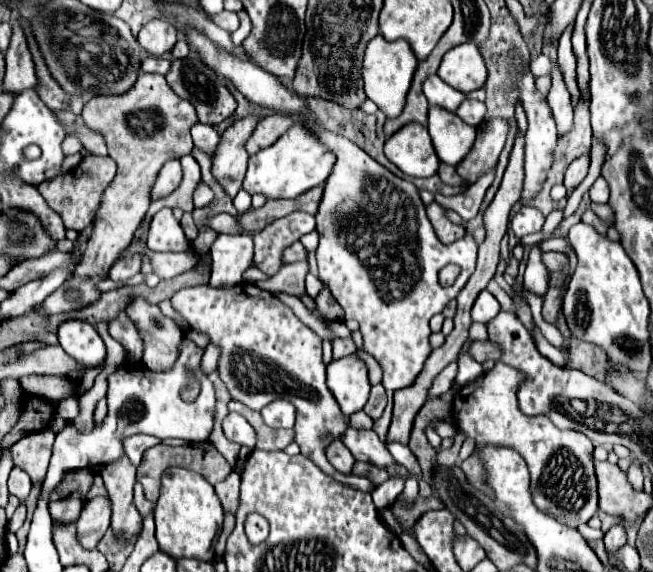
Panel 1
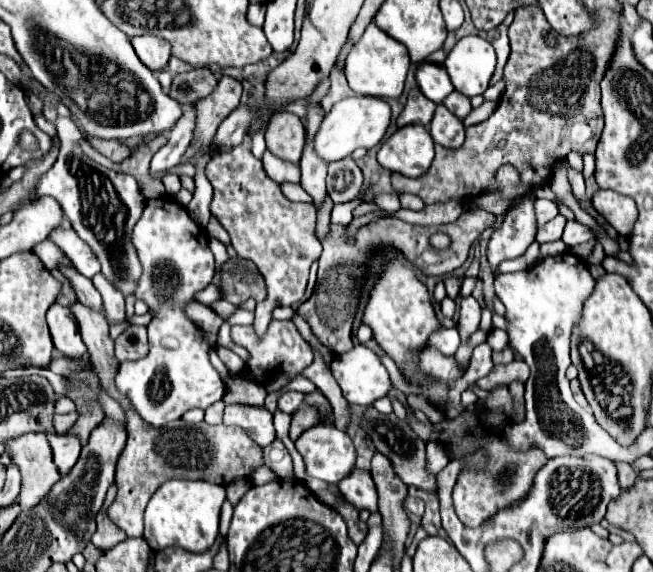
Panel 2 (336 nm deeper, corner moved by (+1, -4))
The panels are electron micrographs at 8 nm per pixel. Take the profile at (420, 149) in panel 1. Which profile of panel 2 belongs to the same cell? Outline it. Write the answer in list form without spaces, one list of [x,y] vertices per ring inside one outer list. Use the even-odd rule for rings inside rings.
[[[409,124],[381,144],[377,160],[391,172],[417,178],[429,170],[433,154],[433,138],[429,130],[423,124]]]

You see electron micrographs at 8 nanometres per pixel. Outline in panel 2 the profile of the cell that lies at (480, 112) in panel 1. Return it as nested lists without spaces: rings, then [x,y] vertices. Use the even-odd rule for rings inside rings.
[[[451,92],[449,98],[445,98],[443,104],[445,104],[457,118],[461,118],[461,120],[471,112],[471,102],[469,102],[469,98],[463,96],[461,92]]]

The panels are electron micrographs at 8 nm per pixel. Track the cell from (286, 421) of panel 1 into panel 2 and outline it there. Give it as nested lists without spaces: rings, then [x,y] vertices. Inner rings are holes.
[[[287,392],[279,398],[279,410],[285,412],[285,414],[293,414],[301,404],[303,404],[301,392]]]

